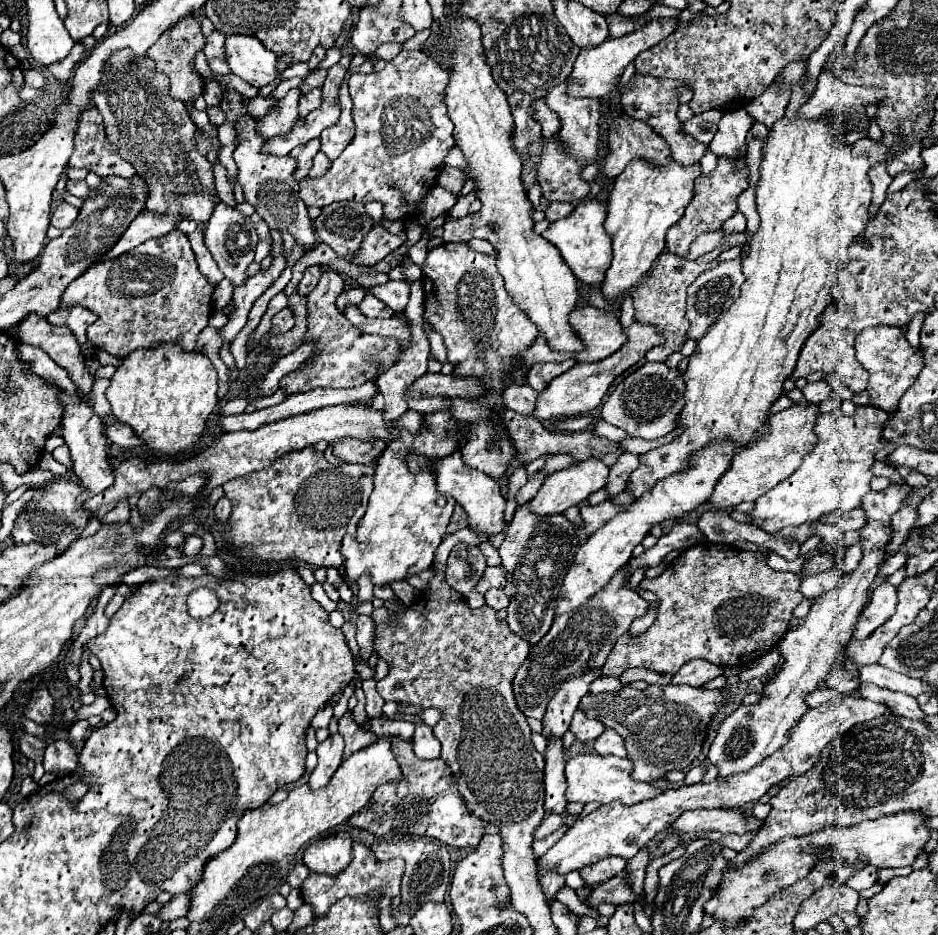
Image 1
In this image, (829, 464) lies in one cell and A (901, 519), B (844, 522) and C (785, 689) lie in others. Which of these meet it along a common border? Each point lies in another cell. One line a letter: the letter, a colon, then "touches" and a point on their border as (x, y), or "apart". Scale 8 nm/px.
A: apart
B: touches (838, 510)
C: touches (862, 498)

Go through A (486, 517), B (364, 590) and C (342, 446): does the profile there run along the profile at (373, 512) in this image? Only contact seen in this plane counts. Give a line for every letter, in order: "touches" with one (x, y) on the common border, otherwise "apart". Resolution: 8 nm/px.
A: touches (437, 488)
B: touches (368, 574)
C: touches (383, 450)

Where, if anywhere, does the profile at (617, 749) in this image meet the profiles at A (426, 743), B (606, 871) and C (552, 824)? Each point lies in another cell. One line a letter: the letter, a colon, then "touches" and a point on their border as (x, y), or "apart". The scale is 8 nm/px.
A: apart
B: apart
C: apart

